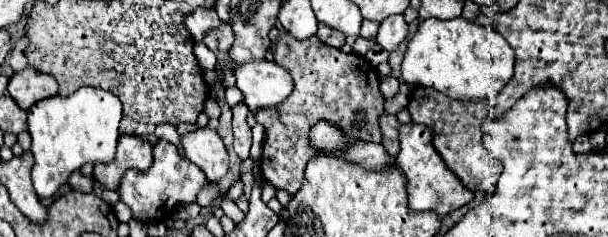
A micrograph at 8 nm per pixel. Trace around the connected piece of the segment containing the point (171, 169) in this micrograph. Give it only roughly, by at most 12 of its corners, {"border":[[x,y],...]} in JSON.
{"border":[[161,139],[147,171],[127,171],[119,199],[137,221],[193,203],[205,173]]}

